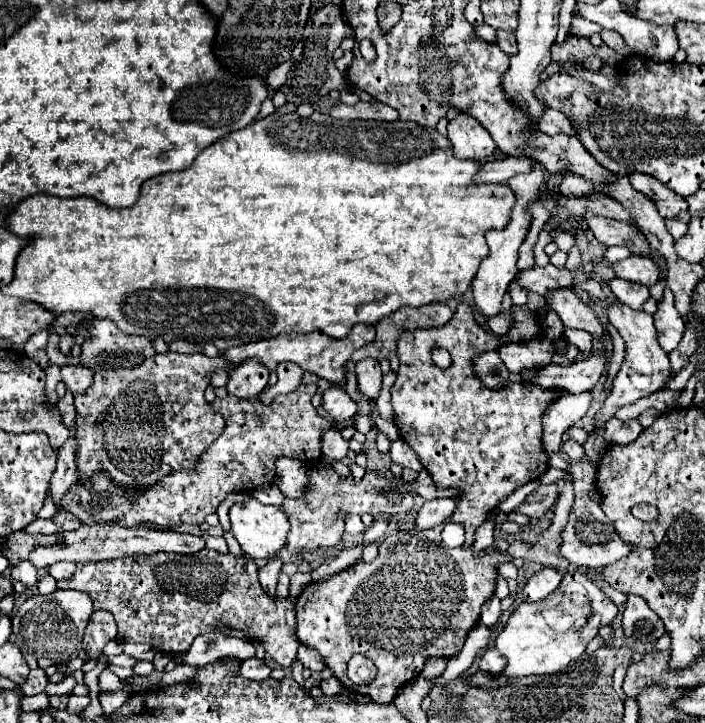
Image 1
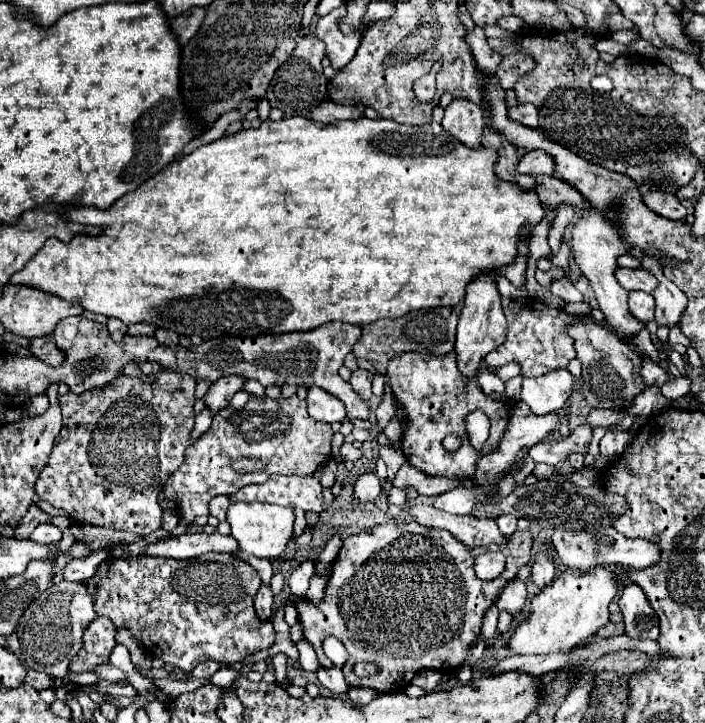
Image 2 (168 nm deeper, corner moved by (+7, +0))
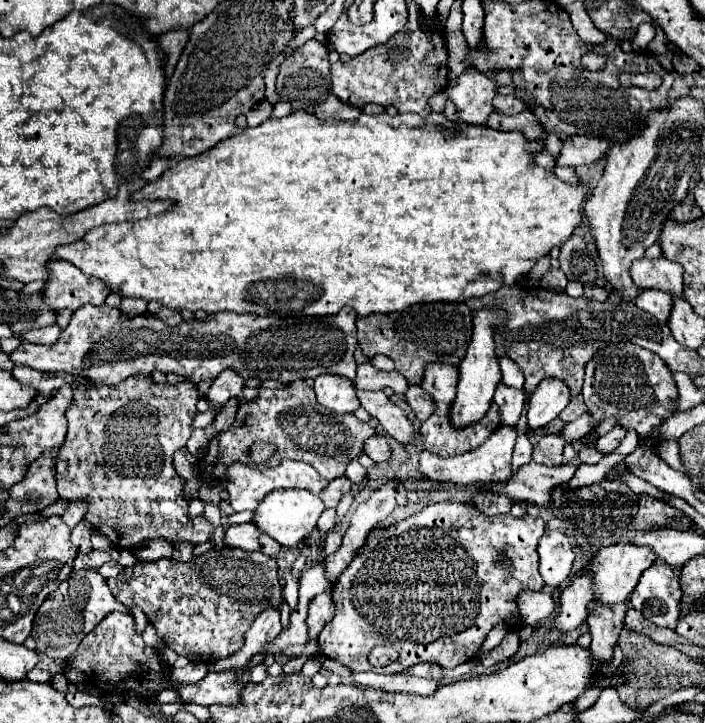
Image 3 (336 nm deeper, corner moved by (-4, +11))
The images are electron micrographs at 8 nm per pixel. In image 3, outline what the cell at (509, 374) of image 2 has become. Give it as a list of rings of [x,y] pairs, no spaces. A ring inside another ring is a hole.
[[[498,358],[500,370],[502,370],[502,380],[506,386],[514,386],[514,388],[522,388],[524,386],[524,374],[520,372],[520,368],[516,368],[516,364],[512,364],[512,360],[508,358]]]

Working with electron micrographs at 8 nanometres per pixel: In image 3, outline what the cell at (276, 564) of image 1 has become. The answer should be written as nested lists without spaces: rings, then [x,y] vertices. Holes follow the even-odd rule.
[[[266,608],[258,618],[256,622],[250,626],[250,630],[246,632],[246,642],[244,646],[228,656],[226,660],[218,660],[214,664],[208,666],[208,670],[212,672],[222,672],[222,670],[228,670],[228,668],[234,668],[234,670],[242,670],[250,658],[258,652],[262,652],[262,648],[266,644],[270,644],[282,630],[282,624],[280,624],[280,610],[278,608]]]

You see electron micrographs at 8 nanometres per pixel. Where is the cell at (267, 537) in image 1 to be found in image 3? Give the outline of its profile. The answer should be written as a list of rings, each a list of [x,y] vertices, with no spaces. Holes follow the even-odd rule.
[[[282,488],[282,490],[270,492],[260,502],[260,506],[254,512],[252,522],[256,524],[256,528],[260,528],[268,536],[272,536],[280,546],[294,548],[294,546],[298,546],[298,542],[302,542],[316,528],[316,522],[318,522],[322,512],[324,512],[324,504],[318,496],[314,496],[306,490],[286,490],[286,488]]]

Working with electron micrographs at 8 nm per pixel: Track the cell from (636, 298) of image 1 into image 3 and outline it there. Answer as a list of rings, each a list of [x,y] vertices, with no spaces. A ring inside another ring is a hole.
[[[652,288],[648,292],[640,290],[640,294],[634,302],[638,308],[652,314],[658,322],[666,322],[670,316],[670,310],[672,310],[672,296],[668,296],[666,292],[652,292]]]

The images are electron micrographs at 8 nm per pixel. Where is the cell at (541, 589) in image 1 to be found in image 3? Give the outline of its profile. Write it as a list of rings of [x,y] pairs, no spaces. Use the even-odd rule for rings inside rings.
[[[548,530],[538,542],[538,556],[540,556],[540,574],[544,576],[548,586],[558,586],[570,576],[574,550],[566,534]]]

